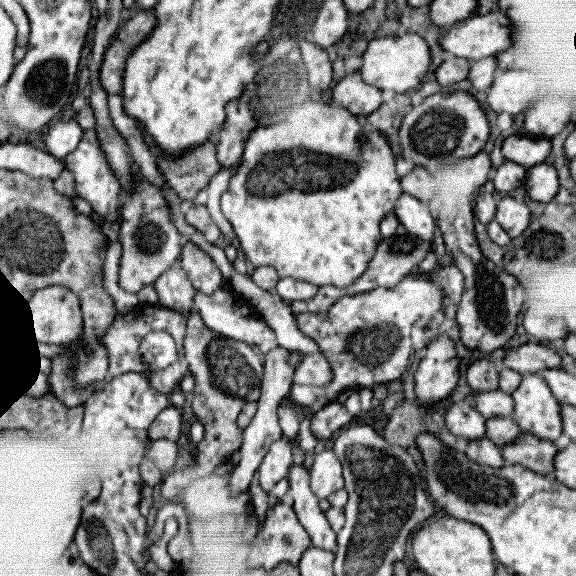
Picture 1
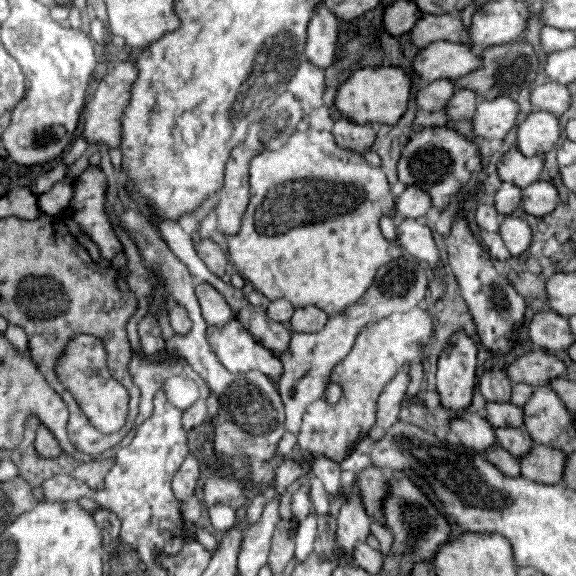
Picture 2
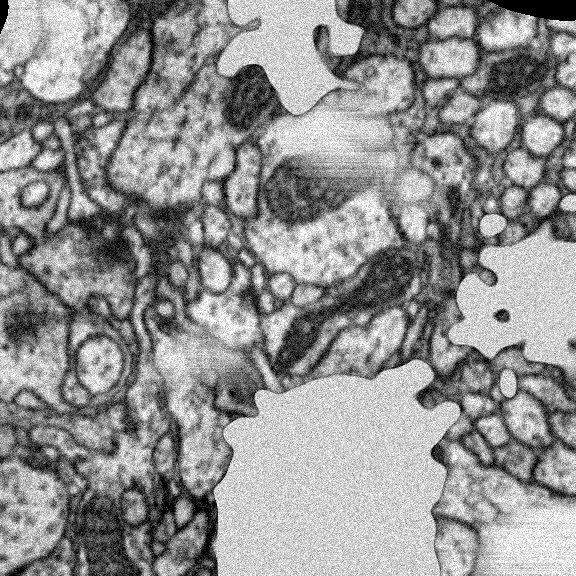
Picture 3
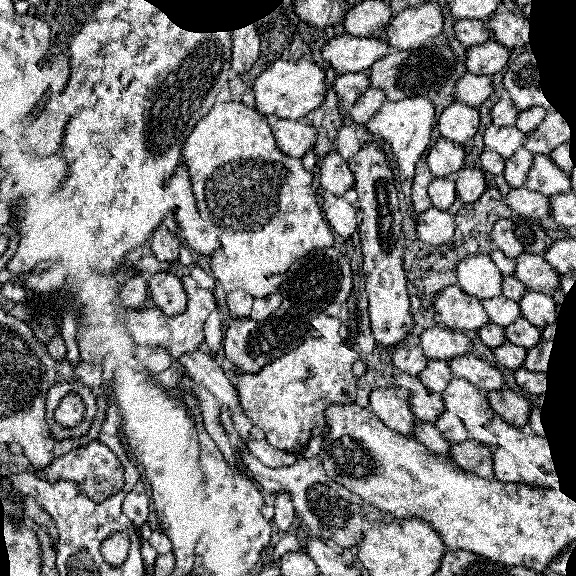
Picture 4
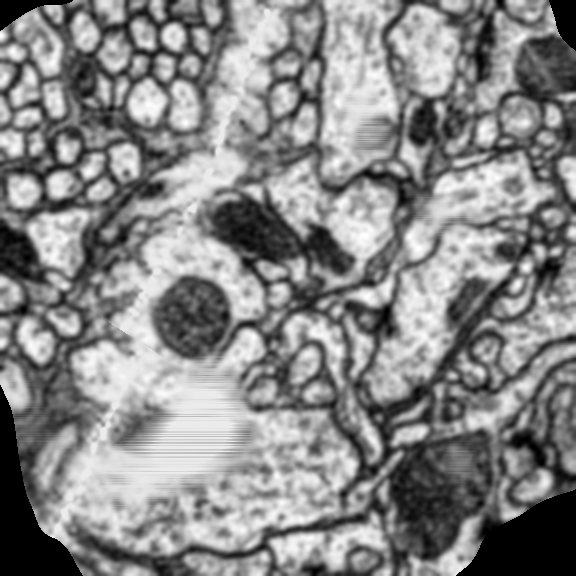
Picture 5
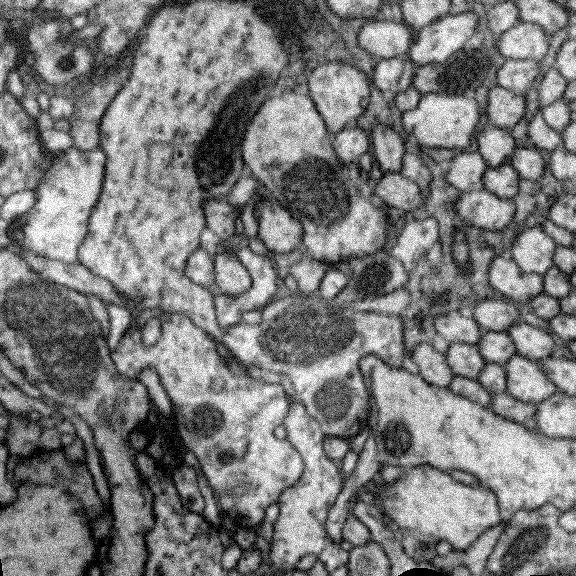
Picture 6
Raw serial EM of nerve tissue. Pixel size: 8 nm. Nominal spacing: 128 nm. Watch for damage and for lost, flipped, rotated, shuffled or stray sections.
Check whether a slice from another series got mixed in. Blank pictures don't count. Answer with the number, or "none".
none

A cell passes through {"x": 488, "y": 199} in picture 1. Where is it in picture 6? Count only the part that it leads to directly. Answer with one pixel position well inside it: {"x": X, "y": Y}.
{"x": 468, "y": 168}

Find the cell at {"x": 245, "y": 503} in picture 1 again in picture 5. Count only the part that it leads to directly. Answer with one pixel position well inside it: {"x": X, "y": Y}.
{"x": 435, "y": 299}

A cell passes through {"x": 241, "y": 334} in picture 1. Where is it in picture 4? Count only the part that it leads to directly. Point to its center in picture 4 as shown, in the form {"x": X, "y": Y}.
{"x": 183, "y": 334}

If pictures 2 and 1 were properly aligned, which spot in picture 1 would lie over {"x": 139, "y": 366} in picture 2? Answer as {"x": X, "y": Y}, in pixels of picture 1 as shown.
{"x": 122, "y": 323}

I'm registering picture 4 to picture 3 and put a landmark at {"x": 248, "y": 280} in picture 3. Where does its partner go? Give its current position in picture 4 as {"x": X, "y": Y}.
{"x": 206, "y": 301}

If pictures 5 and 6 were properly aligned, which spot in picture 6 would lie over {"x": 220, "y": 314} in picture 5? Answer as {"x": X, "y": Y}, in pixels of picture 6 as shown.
{"x": 310, "y": 215}

